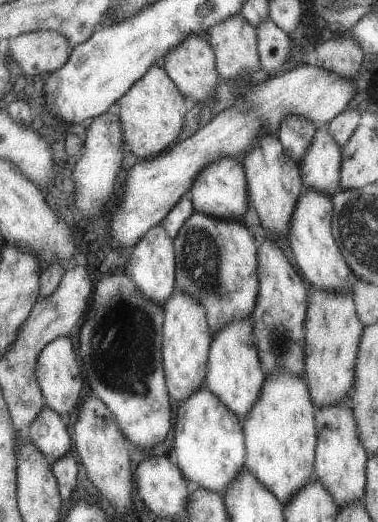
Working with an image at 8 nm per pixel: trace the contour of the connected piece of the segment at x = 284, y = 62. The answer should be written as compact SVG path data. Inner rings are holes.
M267 16L256 27L260 67L271 75L281 73L291 63L291 39Z

